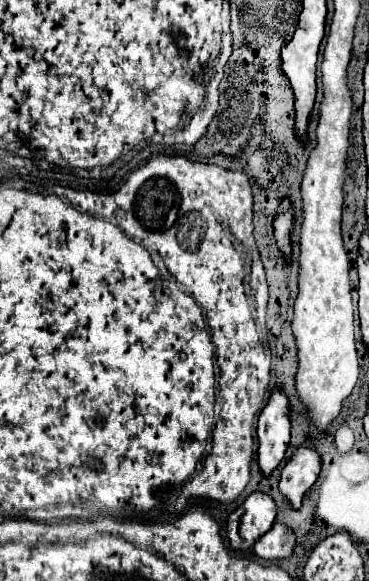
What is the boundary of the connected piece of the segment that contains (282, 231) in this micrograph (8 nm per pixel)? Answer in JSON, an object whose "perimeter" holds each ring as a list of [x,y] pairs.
{"perimeter":[[[285,198],[279,206],[279,212],[275,214],[275,240],[279,244],[279,250],[283,252],[283,256],[289,260],[291,256],[291,246],[289,246],[289,232],[293,226],[293,214],[291,214],[291,202]]]}

